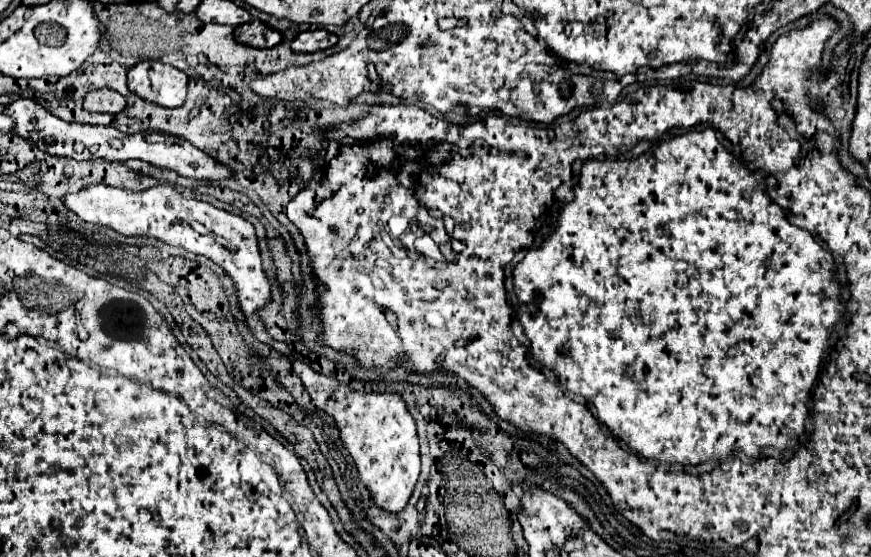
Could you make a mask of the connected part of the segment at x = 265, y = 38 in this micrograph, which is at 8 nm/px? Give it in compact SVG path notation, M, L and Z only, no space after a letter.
M252 21L252 23L244 23L238 25L234 29L234 39L242 45L250 45L256 49L268 49L274 47L282 41L282 35L278 31L274 31L272 27L264 25L262 21Z

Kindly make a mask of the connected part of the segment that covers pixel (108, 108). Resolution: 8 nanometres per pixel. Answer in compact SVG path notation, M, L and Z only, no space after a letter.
M114 89L90 91L84 99L84 109L90 113L110 113L118 115L126 107L126 99Z

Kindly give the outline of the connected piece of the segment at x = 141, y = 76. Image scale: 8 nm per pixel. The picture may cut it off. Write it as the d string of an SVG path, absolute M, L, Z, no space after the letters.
M144 61L128 69L128 89L162 107L180 107L186 97L188 77L184 71L160 61Z

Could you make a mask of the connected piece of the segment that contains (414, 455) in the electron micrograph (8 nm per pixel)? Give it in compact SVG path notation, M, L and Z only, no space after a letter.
M300 361L300 379L312 403L332 415L340 429L344 447L356 461L360 481L368 487L372 501L384 511L398 513L406 507L420 475L416 423L400 393L360 393L348 385L314 371Z

